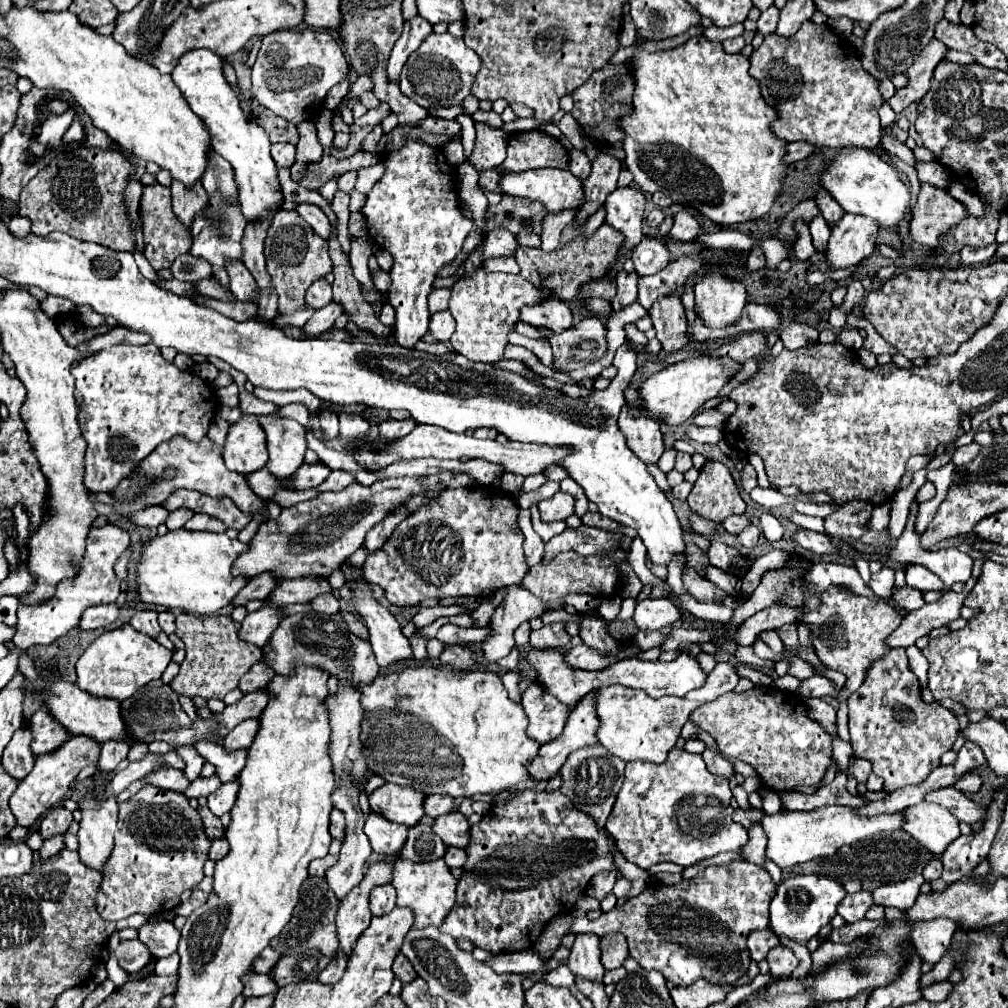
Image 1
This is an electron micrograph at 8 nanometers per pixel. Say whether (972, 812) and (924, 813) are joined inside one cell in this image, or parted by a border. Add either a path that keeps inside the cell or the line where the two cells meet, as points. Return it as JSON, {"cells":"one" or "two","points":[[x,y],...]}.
{"cells":"two","points":[[924,799],[927,802],[940,804],[942,807],[947,808],[960,822]]}

